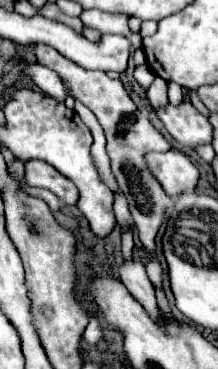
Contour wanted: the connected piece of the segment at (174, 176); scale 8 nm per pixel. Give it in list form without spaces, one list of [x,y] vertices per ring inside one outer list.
[[[178,149],[148,155],[148,165],[152,167],[152,175],[156,175],[164,191],[172,197],[192,193],[198,185],[198,167]]]

